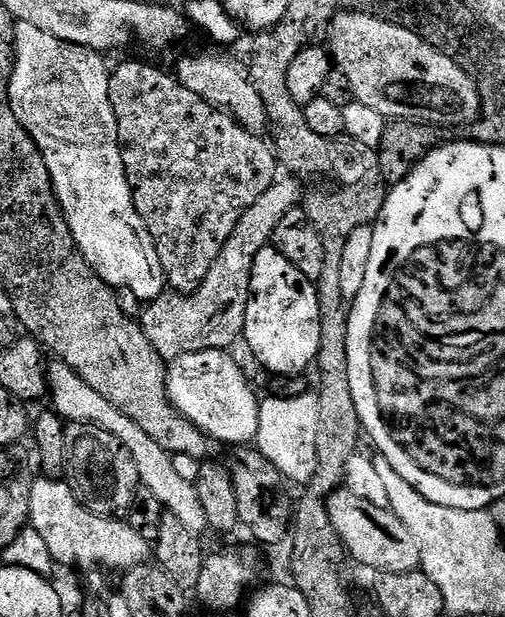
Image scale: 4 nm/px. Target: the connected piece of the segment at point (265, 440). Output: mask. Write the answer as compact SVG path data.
M309 391L298 399L286 399L275 395L270 399L261 400L260 423L256 436L255 448L289 482L301 481L307 483L312 480L314 471L318 467L318 403L319 396Z

